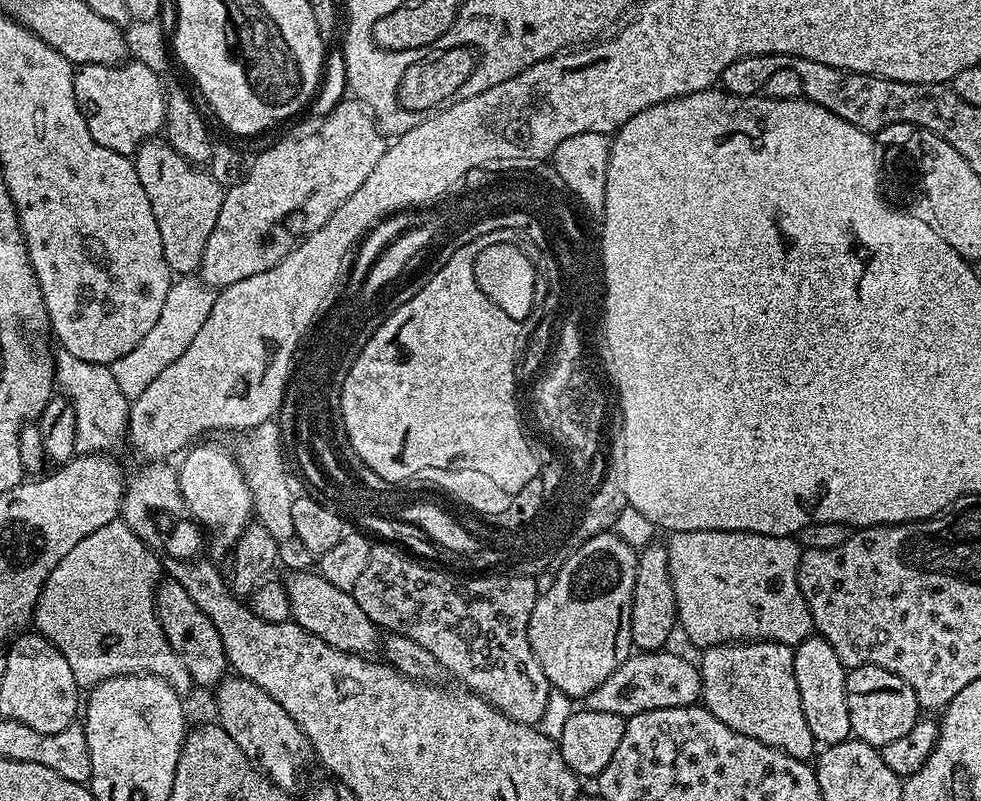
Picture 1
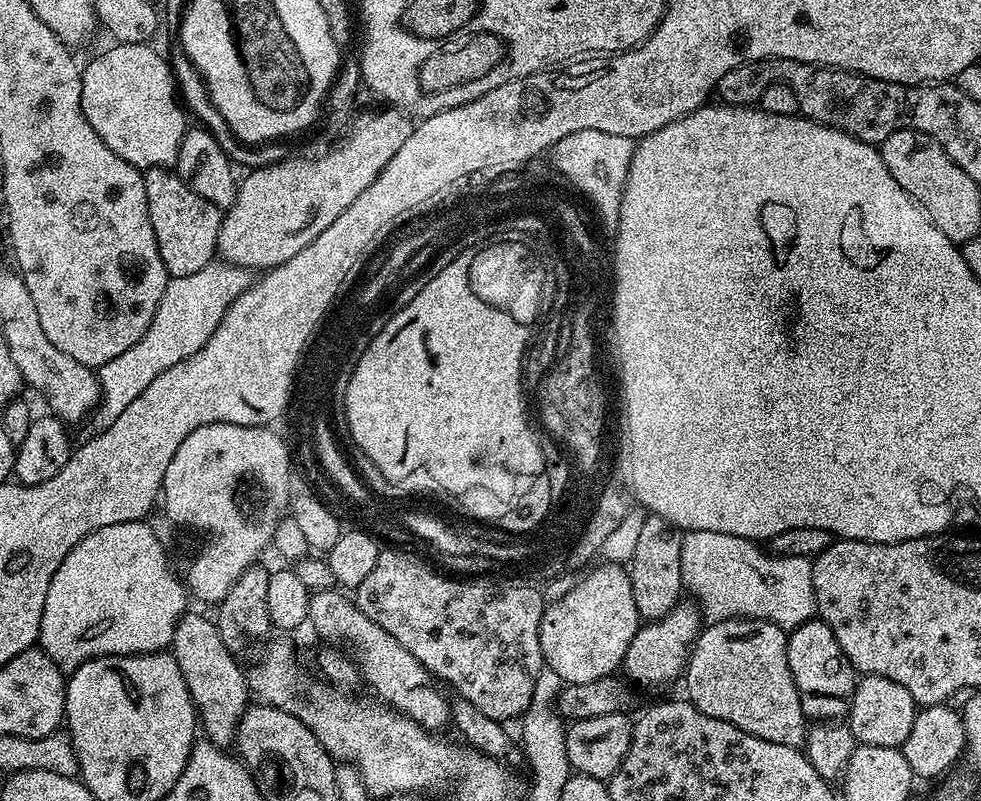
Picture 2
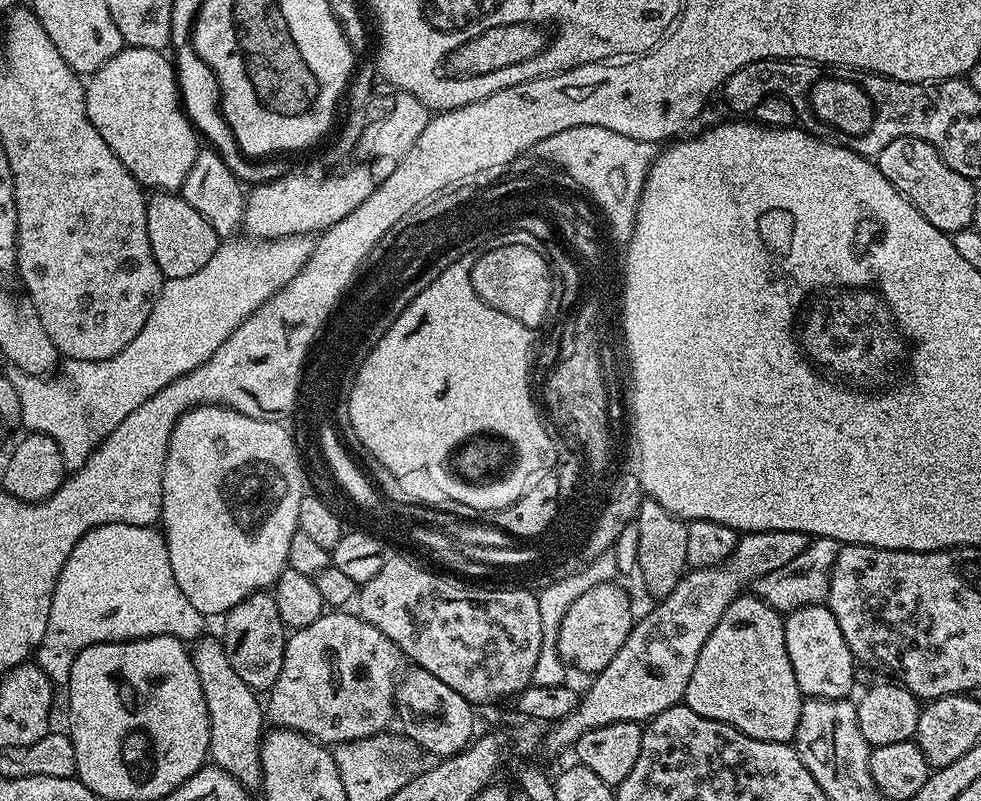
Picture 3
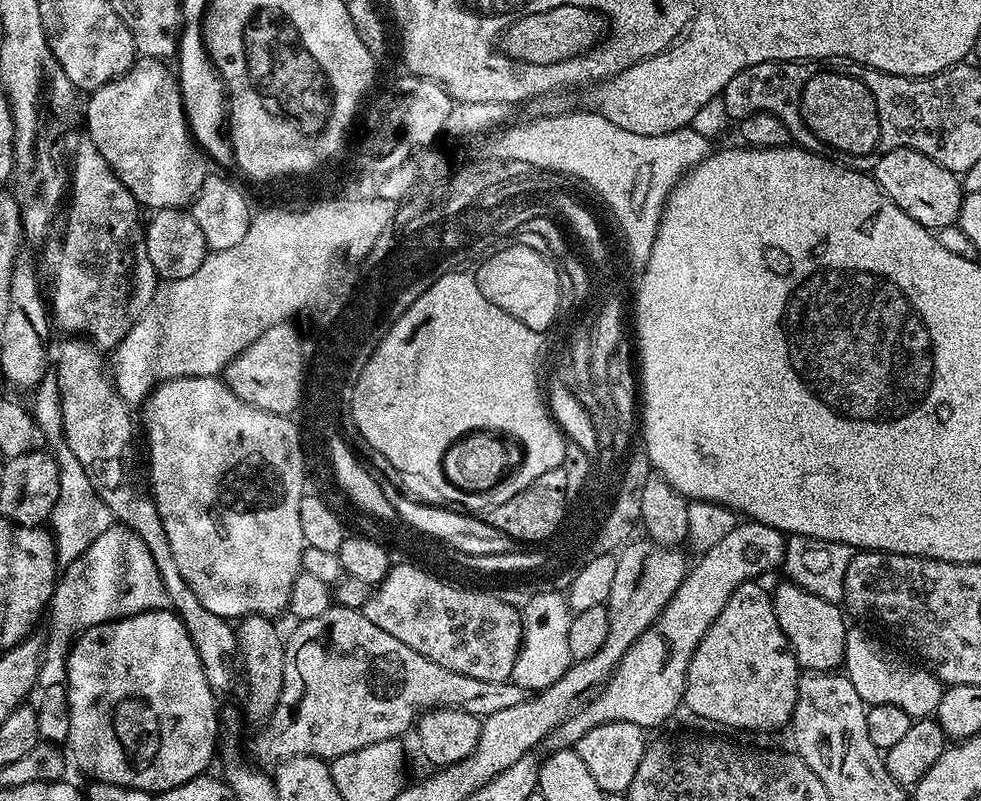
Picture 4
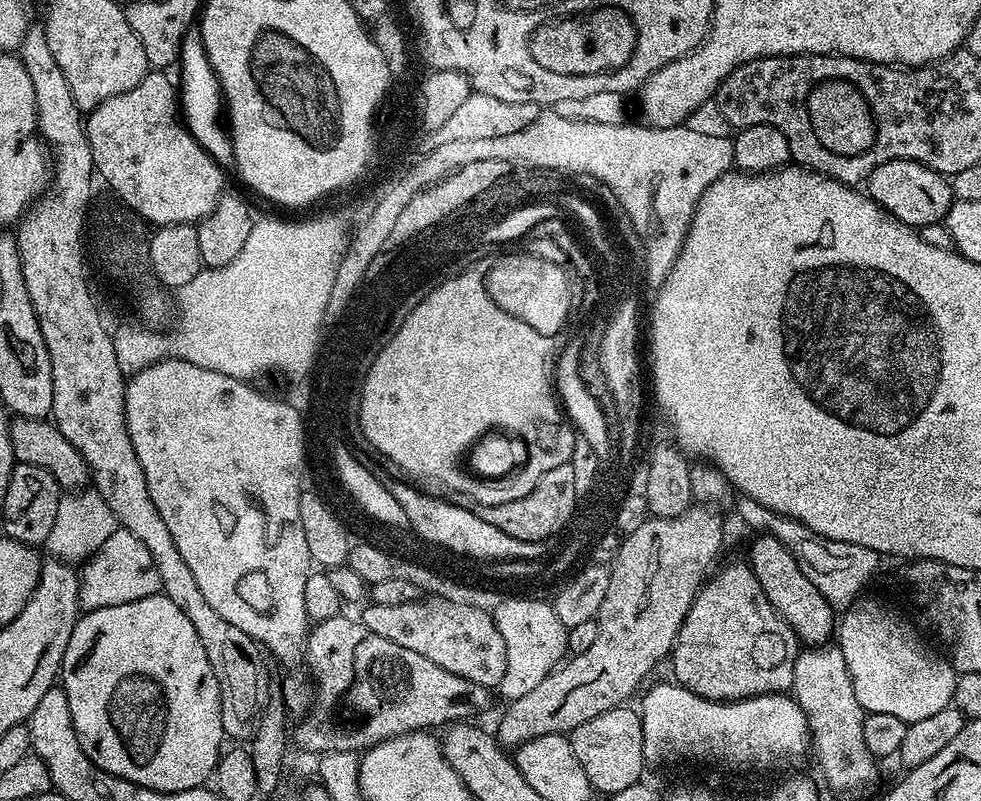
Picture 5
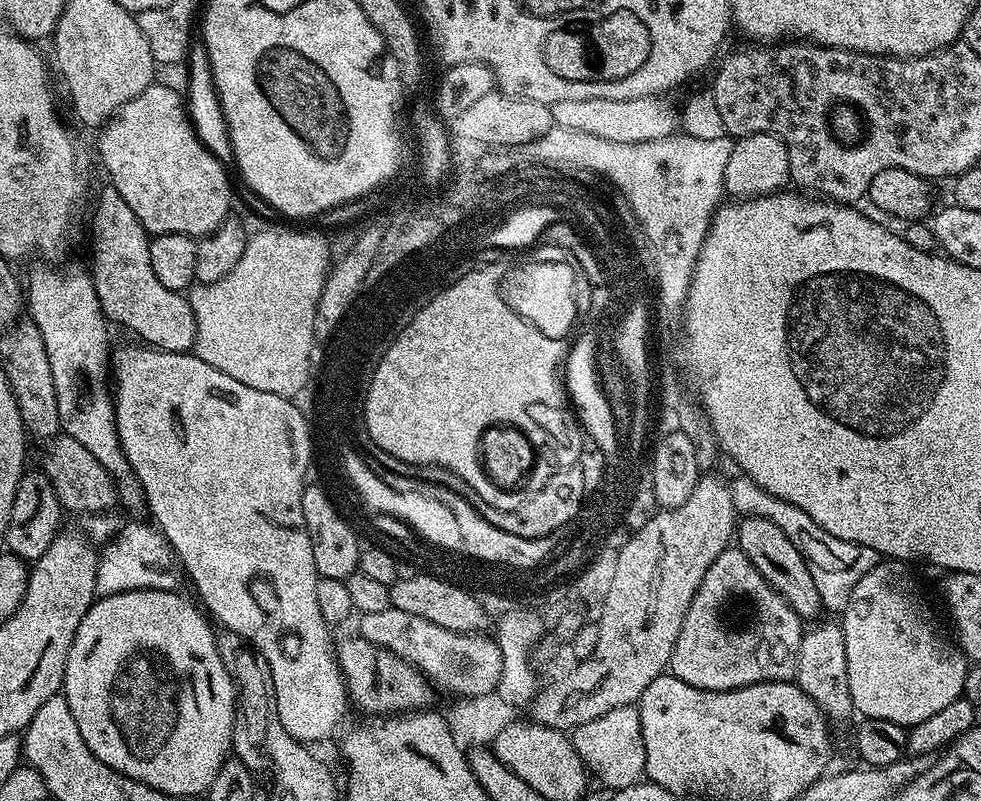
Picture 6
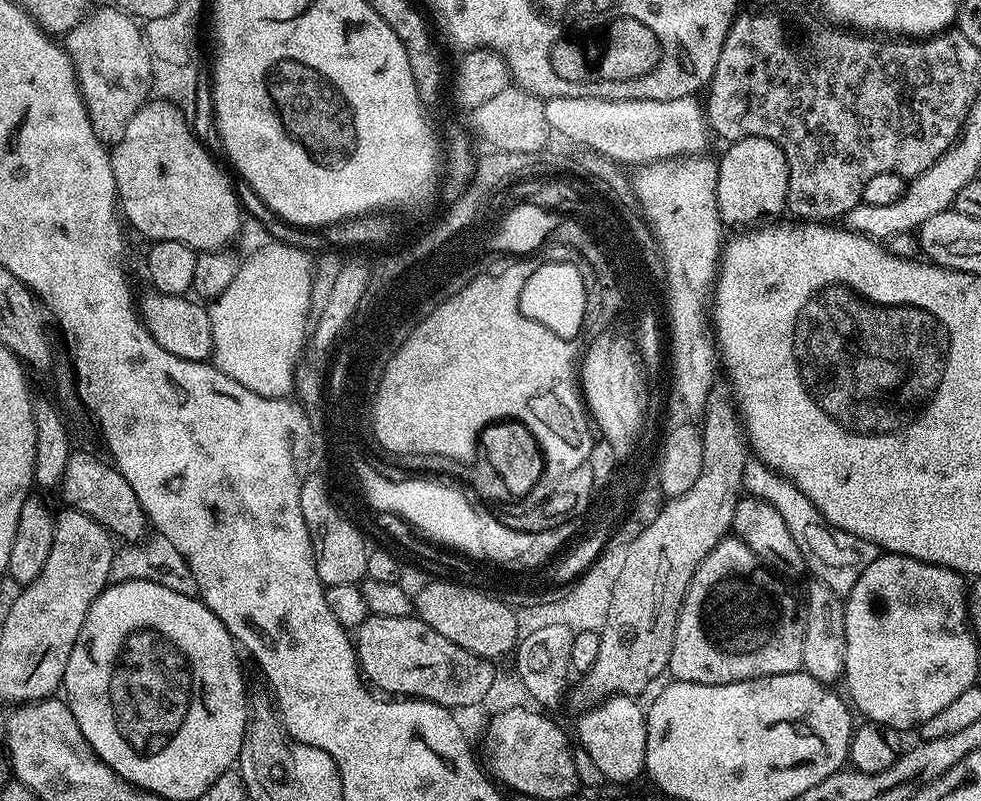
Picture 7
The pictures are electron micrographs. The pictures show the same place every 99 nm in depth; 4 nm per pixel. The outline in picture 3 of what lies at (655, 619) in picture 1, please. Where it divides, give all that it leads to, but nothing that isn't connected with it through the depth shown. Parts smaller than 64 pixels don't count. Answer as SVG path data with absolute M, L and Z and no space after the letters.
M647 498L640 502L640 513L634 521L636 532L636 564L640 567L640 576L644 579L644 588L657 601L664 600L683 579L689 567L686 554L686 534L688 524L680 517L670 514L666 506Z

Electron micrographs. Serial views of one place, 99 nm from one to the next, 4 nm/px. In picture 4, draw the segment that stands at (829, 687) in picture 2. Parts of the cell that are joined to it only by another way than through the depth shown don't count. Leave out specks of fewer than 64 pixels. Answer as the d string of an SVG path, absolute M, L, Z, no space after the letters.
M783 583L771 593L772 605L778 626L782 626L796 656L796 663L808 672L837 671L844 663L844 643L849 630L849 625L844 624L845 613L831 600L818 598L818 594L810 594L810 590L802 590L797 584Z

